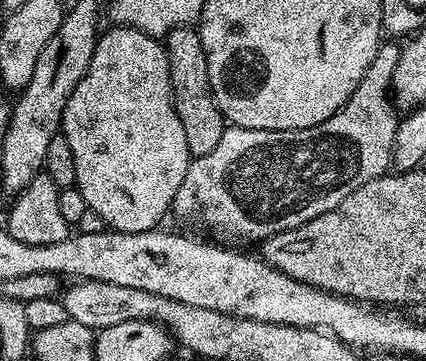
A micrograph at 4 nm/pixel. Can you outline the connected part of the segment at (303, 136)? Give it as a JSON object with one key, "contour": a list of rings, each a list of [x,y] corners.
{"contour":[[[383,41],[356,92],[352,92],[350,99],[331,118],[324,120],[324,124],[303,130],[257,130],[227,125],[216,148],[194,158],[188,172],[184,172],[184,184],[180,184],[174,197],[173,217],[195,222],[211,230],[215,239],[230,244],[250,241],[258,244],[274,234],[304,226],[308,220],[336,208],[344,196],[356,192],[356,188],[368,180],[376,180],[387,173],[394,161],[394,141],[400,117],[390,85],[396,72],[396,60],[400,60],[401,55],[397,41]]]}

